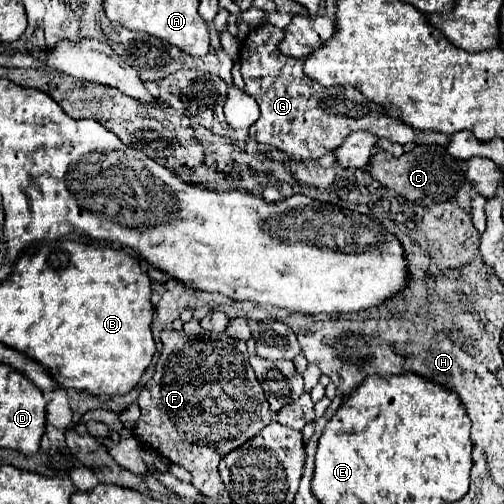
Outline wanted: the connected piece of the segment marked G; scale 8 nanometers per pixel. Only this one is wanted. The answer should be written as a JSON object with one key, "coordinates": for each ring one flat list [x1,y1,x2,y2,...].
{"coordinates":[[272,25,256,27,248,33,240,47,240,63,244,77,244,93,254,97,260,105,260,119,250,127,258,143,266,143,284,151,296,161,318,159,324,153,336,151,340,143,354,131,368,131,376,137,386,137,400,145,442,145,446,147,448,135,436,131,412,131,404,127,398,119,390,119,382,107,368,103,360,91,352,85,348,87,324,87,314,79,308,79,302,71,302,61,294,57,280,55,276,43,282,39,282,29]]}

